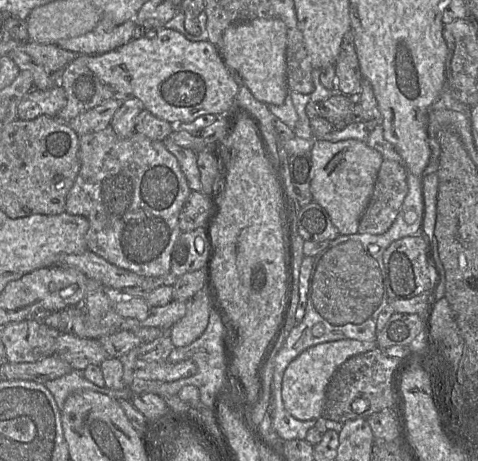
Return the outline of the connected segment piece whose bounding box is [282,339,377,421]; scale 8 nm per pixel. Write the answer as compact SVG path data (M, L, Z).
M341 339L320 343L304 350L289 363L283 374L282 399L287 412L302 421L321 417L326 387L333 373L350 357L376 347L376 341Z

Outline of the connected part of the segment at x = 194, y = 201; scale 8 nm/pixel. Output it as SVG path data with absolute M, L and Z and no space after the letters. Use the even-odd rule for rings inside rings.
M191 191L179 214L179 228L182 232L208 227L216 201L201 191Z

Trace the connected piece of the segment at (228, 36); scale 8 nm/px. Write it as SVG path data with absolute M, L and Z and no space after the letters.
M255 18L238 22L225 29L218 48L226 66L240 77L253 96L266 105L280 106L288 93L287 28L279 18Z

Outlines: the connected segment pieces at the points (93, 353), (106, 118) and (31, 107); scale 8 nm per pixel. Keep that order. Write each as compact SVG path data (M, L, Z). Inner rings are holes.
M59 333L54 355L68 362L73 370L83 371L88 365L99 365L109 358L98 339L80 338Z
M114 98L105 100L101 104L68 121L68 125L78 134L78 136L103 130L110 125L114 113L121 104L121 102Z
M60 85L48 90L33 88L19 103L17 117L20 120L33 120L41 115L56 117L66 103L66 93Z

